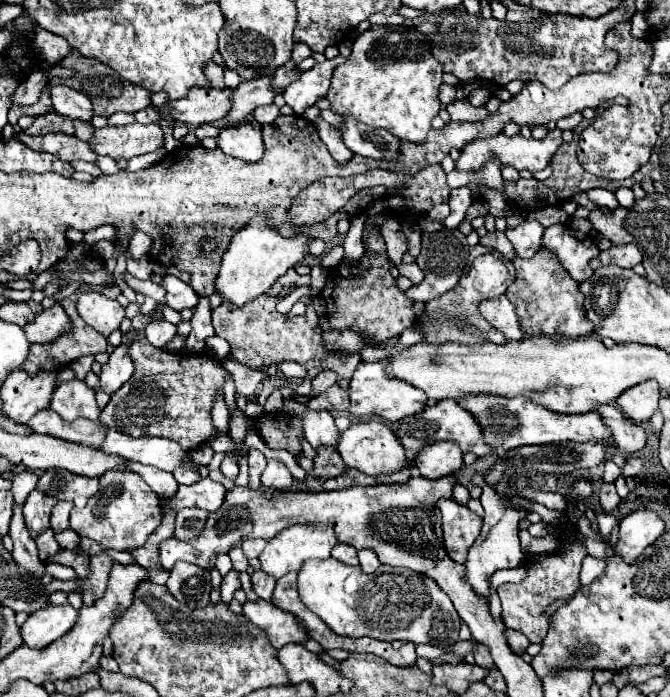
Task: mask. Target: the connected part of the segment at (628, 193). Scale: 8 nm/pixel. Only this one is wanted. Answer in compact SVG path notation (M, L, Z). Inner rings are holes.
M629 187L615 189L615 197L617 197L617 201L619 201L621 207L631 207L633 201L635 201L635 195L633 195L633 191Z

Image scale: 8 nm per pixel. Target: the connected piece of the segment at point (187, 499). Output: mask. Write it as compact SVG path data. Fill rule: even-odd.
M205 477L189 487L179 485L175 497L171 497L169 501L163 501L163 513L167 511L167 507L173 507L177 511L183 507L199 507L213 513L223 505L225 495L227 495L227 489L221 483L215 483L209 477Z

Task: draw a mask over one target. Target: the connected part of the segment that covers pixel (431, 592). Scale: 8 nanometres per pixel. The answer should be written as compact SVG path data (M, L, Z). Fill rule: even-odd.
M335 559L325 561L305 561L303 569L299 571L299 597L301 601L319 615L325 625L335 631L337 635L345 637L371 637L379 641L409 641L409 643L429 643L435 647L449 647L459 639L459 625L461 619L455 613L455 607L447 593L431 581L431 577L423 573L415 573L403 567L387 567L381 565L375 575L367 575L359 569L359 565L343 565Z

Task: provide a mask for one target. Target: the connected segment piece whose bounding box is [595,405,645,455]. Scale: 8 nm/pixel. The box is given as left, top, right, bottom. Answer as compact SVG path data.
M597 405L595 411L603 417L603 423L611 429L617 449L621 453L633 455L645 447L645 431L631 419L627 419L615 405Z

